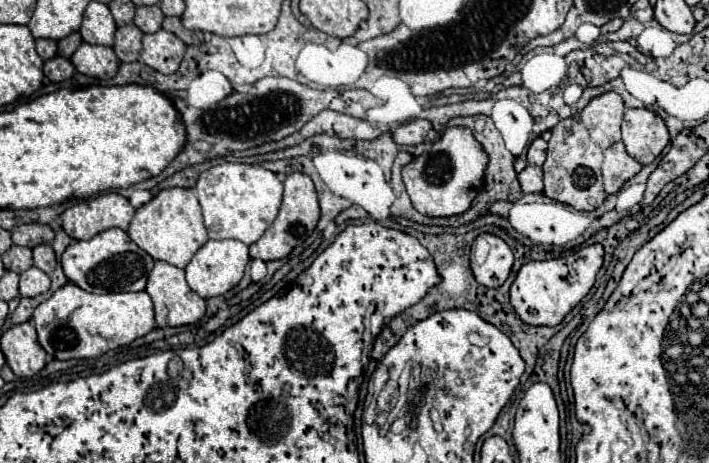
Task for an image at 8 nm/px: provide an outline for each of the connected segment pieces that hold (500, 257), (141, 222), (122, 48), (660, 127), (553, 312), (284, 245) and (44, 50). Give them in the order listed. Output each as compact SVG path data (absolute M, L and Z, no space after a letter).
M484 233L482 237L490 245L490 251L488 251L484 263L472 265L472 273L480 285L490 287L490 289L498 289L508 279L508 275L512 271L514 253L508 247L508 243L504 239L500 239L498 235Z
M182 187L162 189L152 201L136 209L128 235L152 259L160 259L176 267L186 267L194 257L194 253L208 241L200 203L194 189L182 189Z
M124 25L116 29L114 51L122 63L132 63L140 57L142 31L136 25Z
M626 109L622 121L622 141L626 151L642 165L652 163L670 143L662 117L650 109Z
M600 243L586 245L584 249L550 261L528 261L516 275L510 287L510 303L520 319L528 325L558 325L594 287L596 273L604 263L604 247Z
M290 173L284 181L284 199L282 199L282 207L278 211L278 217L268 227L268 231L254 245L250 245L250 257L262 259L262 261L288 257L292 249L314 231L318 219L320 219L320 207L318 207L318 197L316 197L312 179L304 173Z
M36 39L36 51L42 59L52 59L56 55L56 41L54 39Z

